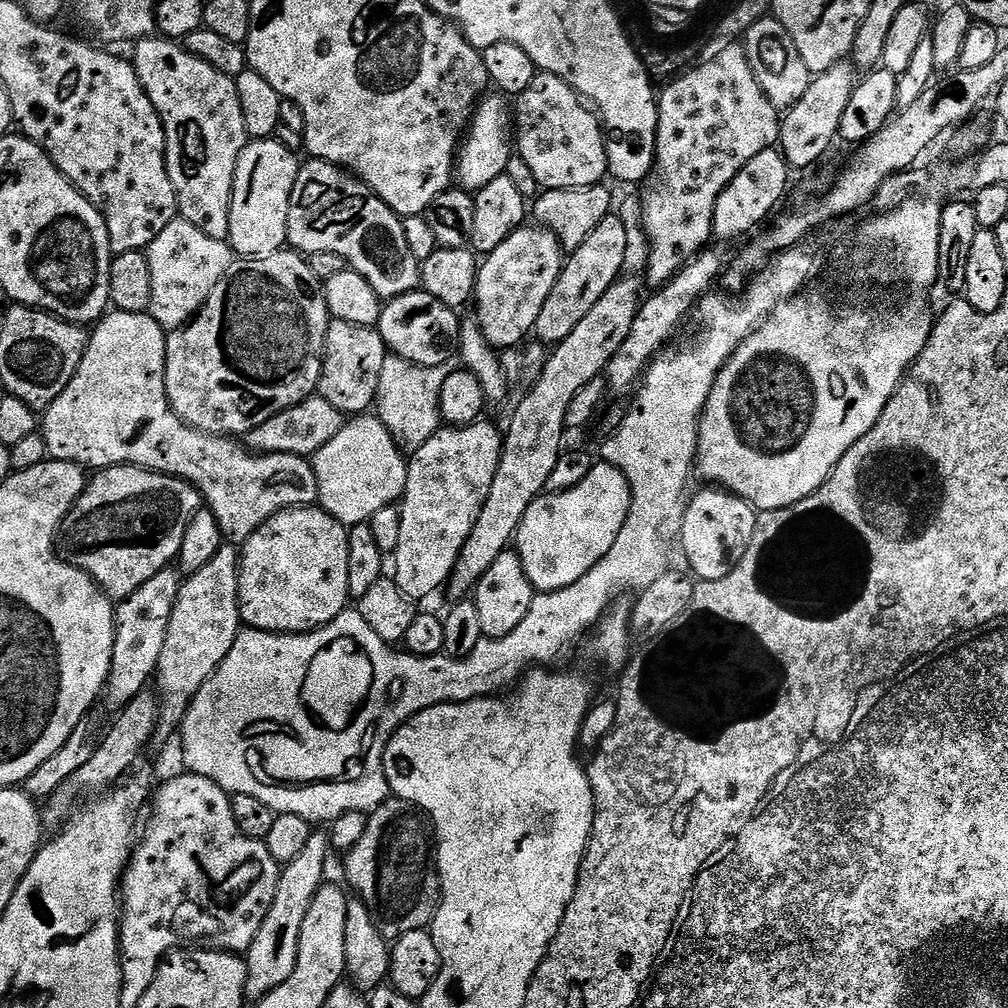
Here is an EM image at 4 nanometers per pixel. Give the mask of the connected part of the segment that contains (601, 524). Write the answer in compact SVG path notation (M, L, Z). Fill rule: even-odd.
M593 463L590 474L565 492L548 492L537 496L535 502L526 510L514 537L514 551L522 558L522 566L526 576L530 578L537 593L557 592L566 586L574 586L587 572L594 570L606 554L610 554L610 546L622 534L622 526L626 526L626 518L632 505L632 487L626 474L613 464Z

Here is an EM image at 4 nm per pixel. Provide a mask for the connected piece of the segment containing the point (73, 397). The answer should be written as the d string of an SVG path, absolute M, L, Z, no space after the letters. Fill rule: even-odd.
M119 310L109 311L100 317L98 323L91 329L86 346L86 354L74 374L70 378L70 386L58 394L58 398L43 413L42 435L48 447L49 457L53 460L78 464L88 470L99 470L101 468L112 468L116 464L134 464L138 468L150 468L154 472L165 472L167 476L176 476L180 480L186 480L195 486L200 494L200 499L206 505L207 511L214 514L214 518L220 527L221 537L227 538L233 545L242 546L261 526L274 514L278 514L287 508L306 508L315 505L320 499L318 494L318 478L314 474L311 463L307 459L295 456L292 452L281 450L278 452L264 452L255 456L252 452L247 452L243 448L243 443L226 436L211 436L208 432L200 432L197 428L191 428L189 424L184 424L178 418L178 414L170 406L168 395L166 394L166 346L168 337L166 329L155 320L148 312L121 312Z

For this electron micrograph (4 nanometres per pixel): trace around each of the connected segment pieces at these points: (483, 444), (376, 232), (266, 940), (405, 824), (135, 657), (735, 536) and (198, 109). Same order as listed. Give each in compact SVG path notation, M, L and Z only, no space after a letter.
M484 423L468 424L464 428L441 427L430 438L430 442L411 453L408 460L404 495L398 504L402 526L406 530L408 556L397 562L394 579L402 594L413 602L421 602L420 600L434 595L439 588L441 591L447 585L462 546L466 546L466 538L470 538L470 530L474 530L474 522L478 522L478 514L482 514L482 506L490 494L490 486L494 486L494 474L498 474L498 462L504 453L504 437L501 429Z
M312 158L307 162L301 163L300 173L294 182L294 190L290 194L288 244L301 254L314 252L342 254L345 265L351 271L362 274L362 278L366 278L366 282L374 286L381 301L387 302L396 296L417 291L421 287L421 261L415 260L410 254L403 219L396 215L394 209L386 206L382 198L375 196L363 180L353 176L351 172L335 164L327 164L324 160Z
M313 831L310 842L302 849L302 854L294 858L294 862L283 865L278 890L274 894L274 902L262 918L262 926L258 926L258 934L254 934L254 942L246 953L246 978L244 979L244 995L249 1001L258 1002L268 996L290 974L294 974L294 966L298 962L298 942L302 938L302 922L306 922L306 910L310 910L310 902L314 902L314 894L326 882L324 867L328 864L328 848L330 841L327 831Z
M389 798L382 810L371 816L392 816L380 830L376 846L376 868L372 896L364 904L370 910L380 933L389 938L408 934L410 930L427 929L440 906L440 873L434 867L434 829L427 816L416 805Z
M165 570L154 574L146 586L138 586L134 594L115 605L114 650L106 685L106 697L112 710L119 710L130 703L139 692L149 687L155 677L158 658L162 658L162 646L166 642L166 630L170 626L170 614L174 610L181 583L179 571Z
M719 486L705 489L687 501L684 518L680 521L678 544L680 540L684 560L692 567L691 575L697 581L721 580L735 570L736 563L746 554L754 538L758 512L733 492L726 492Z
M145 38L135 41L136 48L130 55L130 63L135 68L138 78L142 82L142 86L146 90L146 94L150 98L150 102L158 110L160 121L164 124L164 141L168 147L166 159L168 162L168 173L170 174L170 182L176 191L176 206L179 215L183 219L189 220L194 226L198 226L198 230L202 230L202 234L210 234L210 238L218 238L227 241L228 231L230 230L230 210L232 209L232 187L234 186L234 174L238 166L238 158L240 151L243 150L245 144L249 143L250 137L246 130L246 122L242 122L242 106L238 102L238 90L236 89L236 81L231 76L222 74L222 70L214 70L214 66L210 66L210 62L202 62L202 58L198 58L194 54L190 54L183 43L167 38Z

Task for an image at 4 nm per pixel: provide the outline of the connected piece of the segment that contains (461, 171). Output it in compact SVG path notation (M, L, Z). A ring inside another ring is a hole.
M488 94L476 106L476 114L468 125L467 133L458 152L454 173L459 187L479 190L490 186L494 178L509 171L508 163L514 160L514 112L509 101L500 94ZM508 103L508 104L507 104Z

